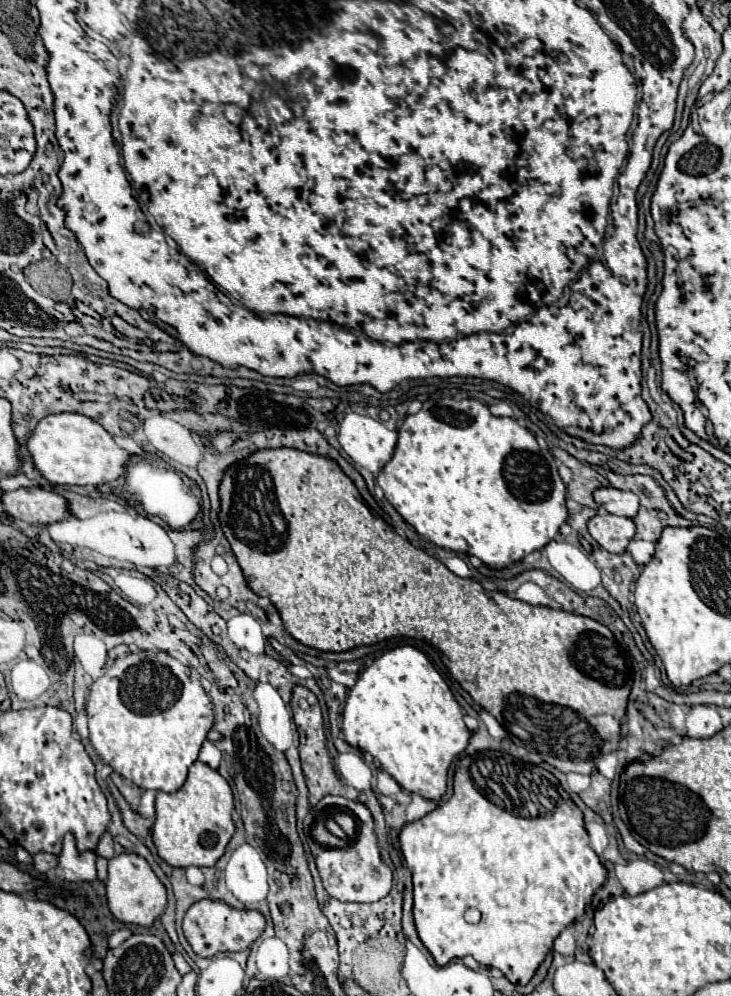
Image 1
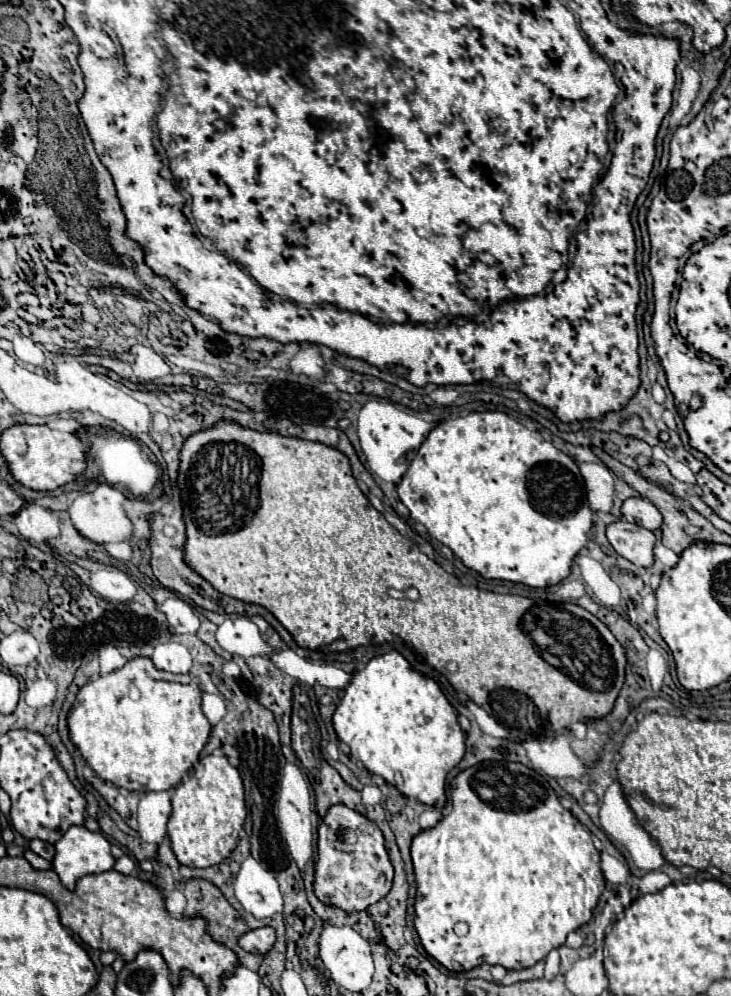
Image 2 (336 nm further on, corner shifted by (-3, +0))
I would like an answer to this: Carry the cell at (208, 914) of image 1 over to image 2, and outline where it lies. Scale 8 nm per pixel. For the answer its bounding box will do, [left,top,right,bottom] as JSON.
[240,927,276,955]

